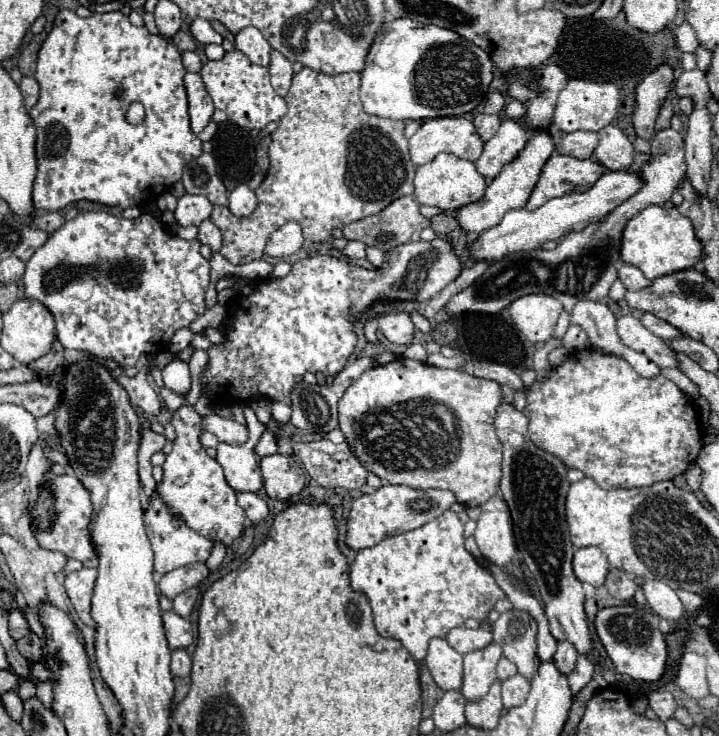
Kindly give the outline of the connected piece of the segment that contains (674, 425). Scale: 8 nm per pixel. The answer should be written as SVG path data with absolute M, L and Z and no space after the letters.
M596 350L574 352L564 364L554 368L546 380L536 380L528 392L524 416L528 416L528 436L538 448L552 452L566 468L584 472L604 490L642 488L674 480L678 474L686 472L702 448L702 432L694 402L680 392L674 382L662 374L656 378L642 378L626 360Z

